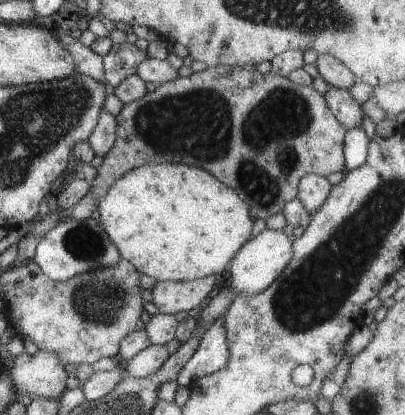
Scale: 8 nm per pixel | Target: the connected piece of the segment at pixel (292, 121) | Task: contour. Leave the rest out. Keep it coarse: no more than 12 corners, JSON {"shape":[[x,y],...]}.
{"shape":[[208,67],[123,105],[90,191],[33,222],[16,264],[141,164],[230,186],[254,220],[343,172],[312,86]]}

